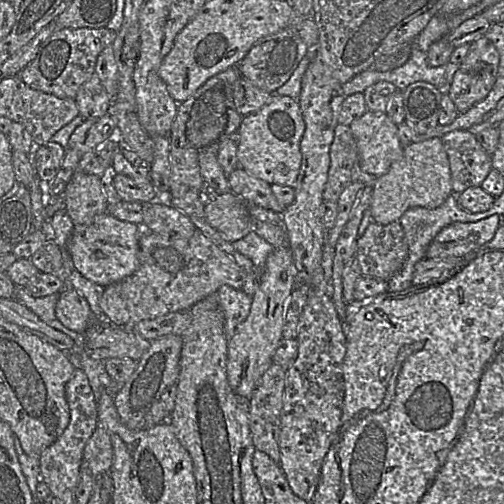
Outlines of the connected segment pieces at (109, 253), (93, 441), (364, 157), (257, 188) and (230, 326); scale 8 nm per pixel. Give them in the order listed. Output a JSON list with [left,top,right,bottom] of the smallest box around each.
[[65,213,141,287],[82,426,114,477],[349,112,403,177],[227,168,282,213],[217,285,252,340]]

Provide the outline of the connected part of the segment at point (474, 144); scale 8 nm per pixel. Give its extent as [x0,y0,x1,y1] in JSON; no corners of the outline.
[441,131,492,193]

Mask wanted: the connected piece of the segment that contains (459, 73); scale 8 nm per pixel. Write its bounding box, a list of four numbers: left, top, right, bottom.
[449,37,499,114]

